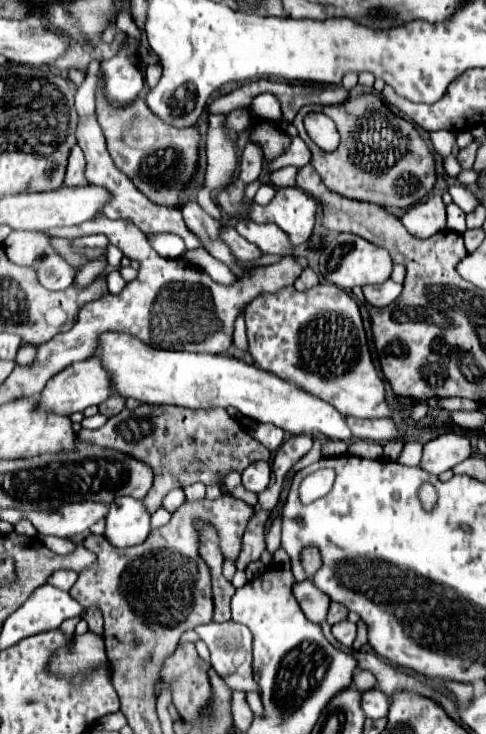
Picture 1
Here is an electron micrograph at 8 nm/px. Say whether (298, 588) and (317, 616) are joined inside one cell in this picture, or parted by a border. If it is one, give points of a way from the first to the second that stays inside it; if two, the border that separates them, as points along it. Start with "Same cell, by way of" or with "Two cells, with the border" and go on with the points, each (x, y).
Same cell, by way of (315, 594)

